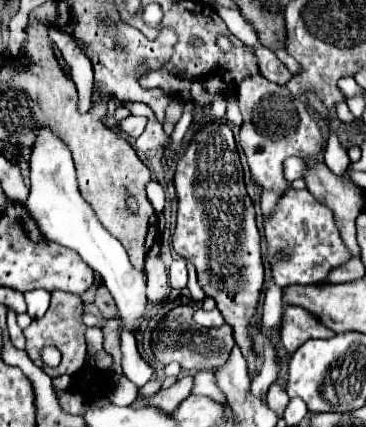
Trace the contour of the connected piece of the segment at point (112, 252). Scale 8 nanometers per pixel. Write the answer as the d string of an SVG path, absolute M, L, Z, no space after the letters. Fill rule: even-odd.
M36 128L36 138L30 154L30 196L24 206L48 240L76 250L84 258L84 262L88 262L88 266L92 266L92 270L100 274L104 286L108 288L118 306L118 314L122 320L122 374L138 388L142 388L154 372L152 366L140 356L134 336L140 318L146 314L148 304L146 270L134 268L128 260L124 246L96 220L92 208L84 202L76 188L76 172L70 150L54 132L38 132Z

